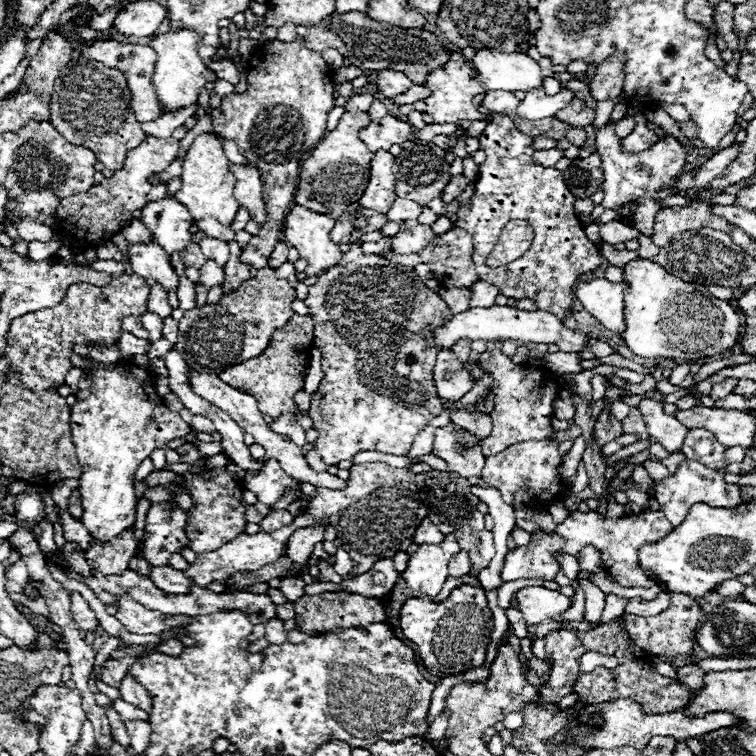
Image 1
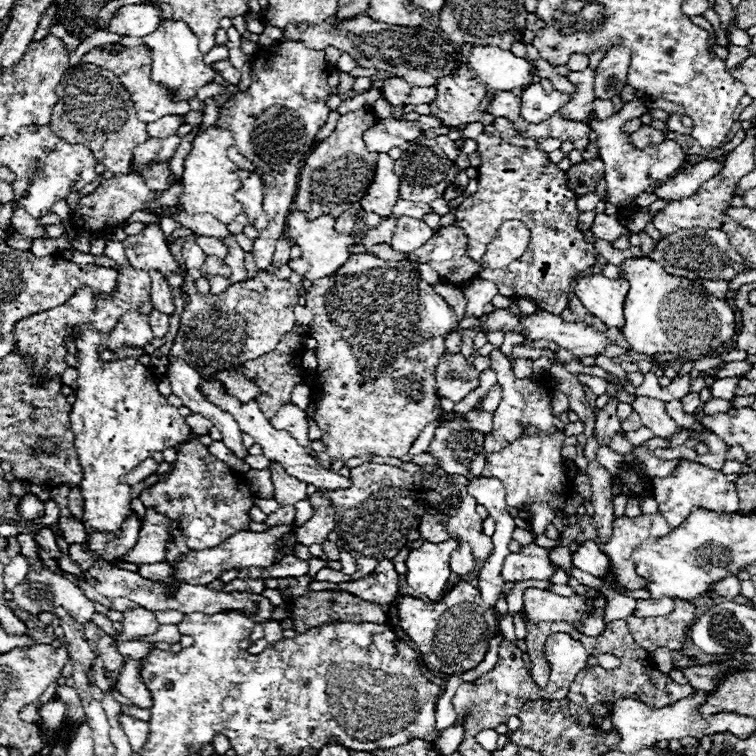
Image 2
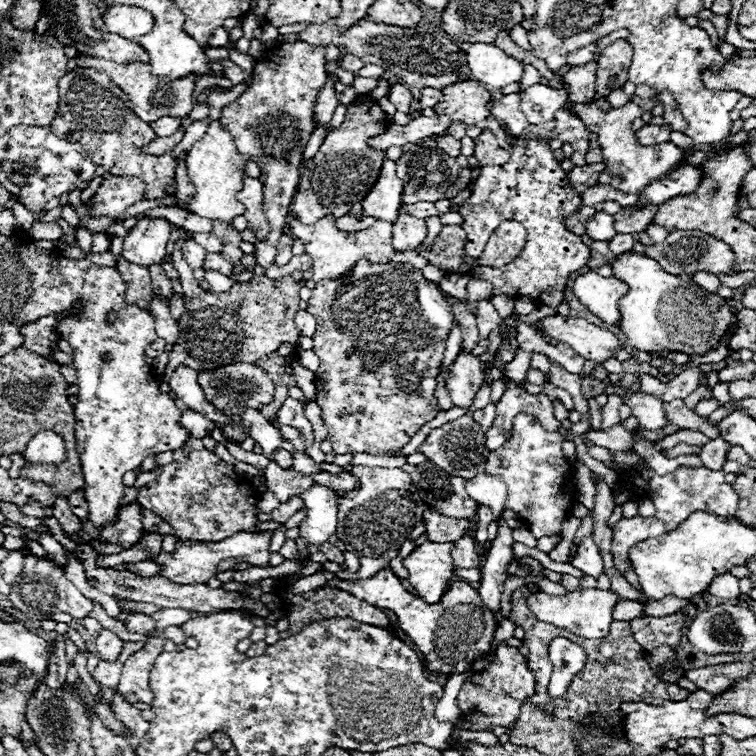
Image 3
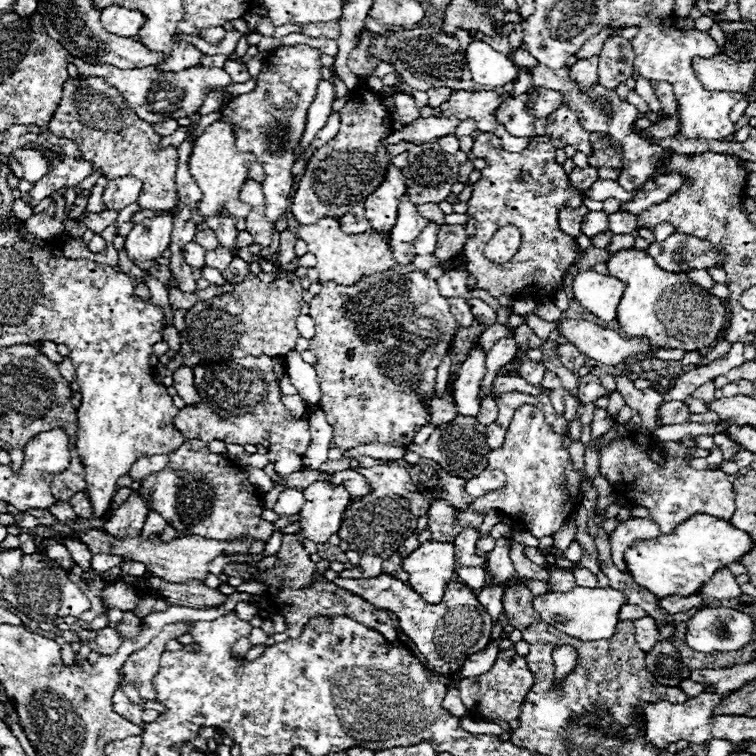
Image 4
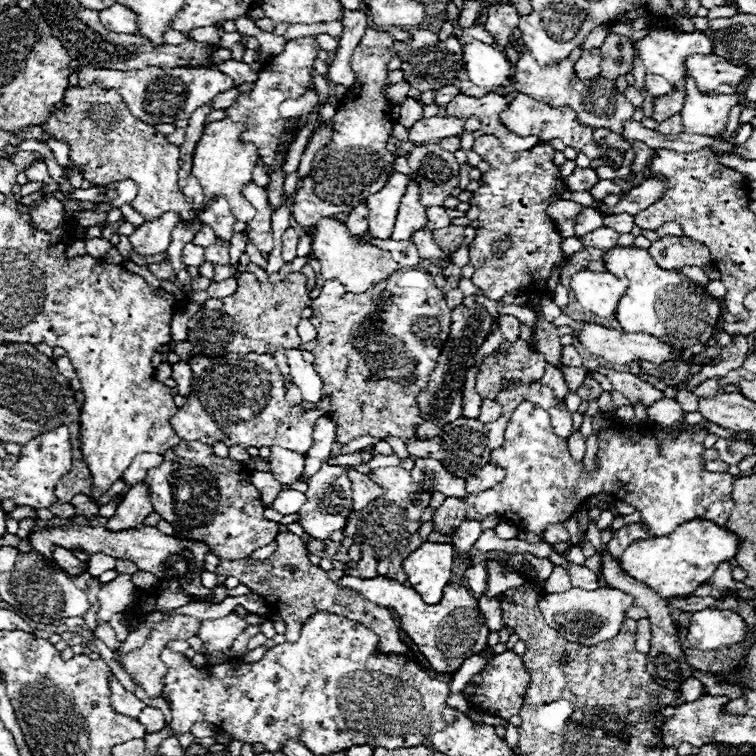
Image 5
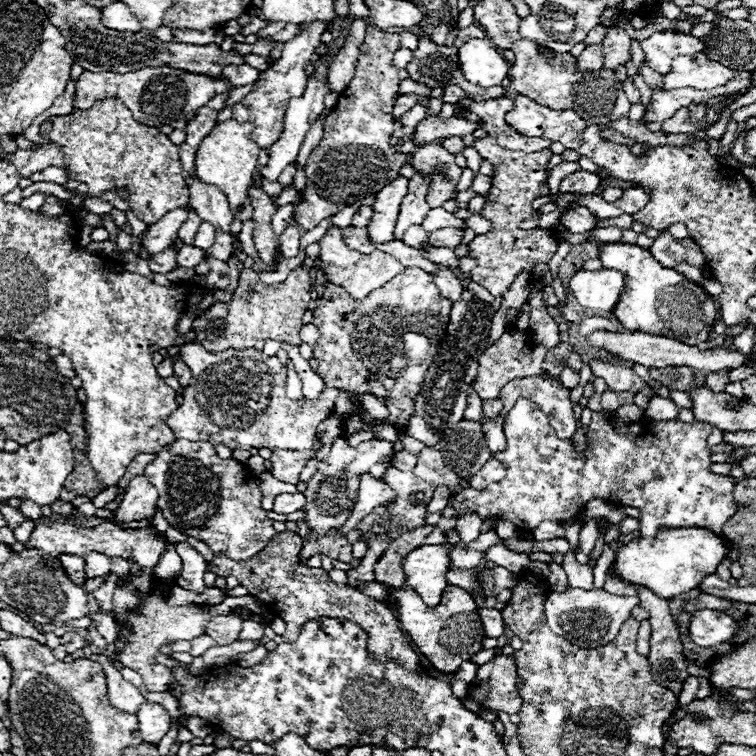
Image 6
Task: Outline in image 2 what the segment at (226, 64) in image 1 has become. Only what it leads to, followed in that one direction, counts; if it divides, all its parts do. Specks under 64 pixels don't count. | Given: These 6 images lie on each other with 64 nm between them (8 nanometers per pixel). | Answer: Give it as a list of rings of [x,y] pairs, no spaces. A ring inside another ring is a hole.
[[[228,60],[214,62],[214,64],[210,64],[210,66],[212,66],[212,70],[216,70],[226,82],[230,82],[230,84],[238,84],[238,82],[240,82],[240,72],[238,72]]]

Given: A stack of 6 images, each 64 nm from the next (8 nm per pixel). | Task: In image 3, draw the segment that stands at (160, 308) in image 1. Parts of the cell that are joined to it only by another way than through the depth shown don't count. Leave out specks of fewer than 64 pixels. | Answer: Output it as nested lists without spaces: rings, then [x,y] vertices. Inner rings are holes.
[[[152,266],[150,268],[150,278],[152,278],[154,294],[160,294],[166,302],[170,302],[170,298],[172,298],[172,280],[164,274],[164,270],[160,266]]]

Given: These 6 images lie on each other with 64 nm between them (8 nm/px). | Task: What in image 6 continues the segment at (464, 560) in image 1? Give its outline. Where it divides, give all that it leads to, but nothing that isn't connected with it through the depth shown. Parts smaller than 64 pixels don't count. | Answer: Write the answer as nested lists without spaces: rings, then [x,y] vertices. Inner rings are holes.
[[[464,514],[462,518],[458,518],[456,532],[460,536],[460,546],[466,546],[472,540],[476,540],[480,536],[480,526],[482,526],[482,520],[478,514]]]

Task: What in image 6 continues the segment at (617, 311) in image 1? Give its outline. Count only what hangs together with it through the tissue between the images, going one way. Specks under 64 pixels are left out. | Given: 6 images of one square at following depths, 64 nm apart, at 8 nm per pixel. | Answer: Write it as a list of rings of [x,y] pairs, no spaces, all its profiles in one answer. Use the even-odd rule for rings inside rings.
[[[580,270],[580,272],[608,272],[608,274],[574,274],[570,290],[578,304],[598,312],[612,312],[624,290],[624,276],[616,270]]]

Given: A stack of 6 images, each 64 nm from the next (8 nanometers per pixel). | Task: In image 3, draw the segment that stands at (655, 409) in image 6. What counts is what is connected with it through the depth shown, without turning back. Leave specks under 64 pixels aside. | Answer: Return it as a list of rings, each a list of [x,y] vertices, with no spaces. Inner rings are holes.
[[[682,400],[666,402],[666,404],[664,404],[664,412],[666,412],[668,420],[670,420],[672,424],[676,424],[678,428],[690,428],[690,430],[698,430],[698,432],[706,434],[708,438],[718,438],[716,428],[710,426],[704,418],[700,418],[700,416],[694,414],[692,410],[688,410]]]

